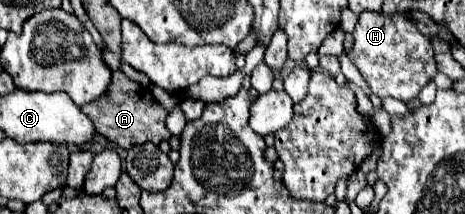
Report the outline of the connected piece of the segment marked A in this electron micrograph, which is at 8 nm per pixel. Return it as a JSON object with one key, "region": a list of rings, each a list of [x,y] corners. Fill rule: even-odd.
{"region":[[[121,71],[113,73],[111,85],[103,97],[83,105],[81,109],[91,117],[99,135],[103,135],[107,141],[115,143],[121,149],[131,149],[133,145],[147,141],[159,145],[161,141],[171,139],[171,131],[165,127],[165,119],[169,111],[151,95],[147,87],[129,81]]]}

